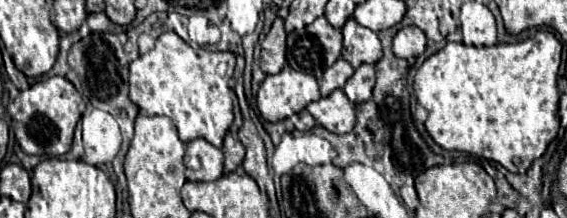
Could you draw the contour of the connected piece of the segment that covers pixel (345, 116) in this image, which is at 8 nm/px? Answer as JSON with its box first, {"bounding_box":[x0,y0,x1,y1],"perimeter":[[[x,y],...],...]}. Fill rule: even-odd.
{"bounding_box":[307,89,355,133],"perimeter":[[[335,89],[331,95],[309,103],[307,111],[331,133],[347,133],[355,125],[355,105],[351,105],[343,89]]]}

